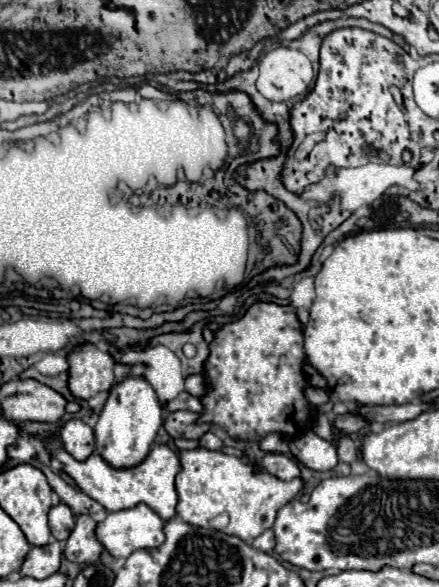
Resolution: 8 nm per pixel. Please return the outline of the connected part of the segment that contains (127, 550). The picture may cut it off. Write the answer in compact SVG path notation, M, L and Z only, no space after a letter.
M144 503L132 507L132 509L122 509L122 511L108 511L104 521L98 521L96 525L96 539L102 543L102 547L112 555L112 557L130 557L136 549L152 549L160 547L164 543L164 521Z

